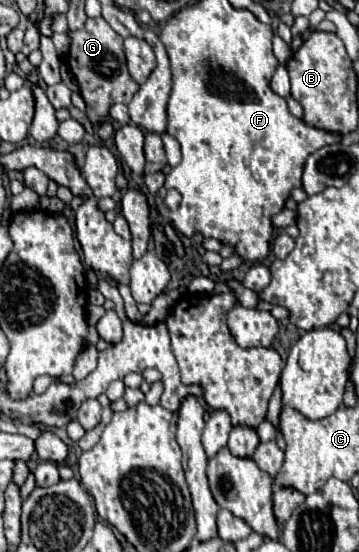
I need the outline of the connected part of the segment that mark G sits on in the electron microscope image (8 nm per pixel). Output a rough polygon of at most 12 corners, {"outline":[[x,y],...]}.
{"outline":[[103,17],[69,31],[65,57],[93,125],[129,103],[123,39]]}

